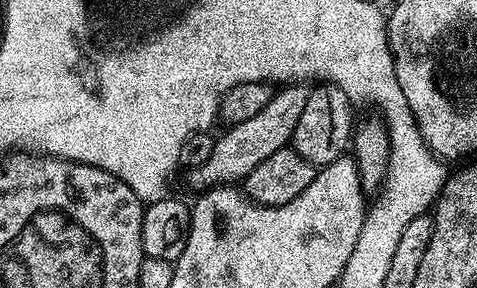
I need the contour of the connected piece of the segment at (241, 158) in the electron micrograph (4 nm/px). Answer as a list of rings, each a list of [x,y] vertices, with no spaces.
[[[293,81],[281,86],[273,94],[270,105],[266,105],[266,109],[250,117],[250,121],[231,124],[227,128],[228,132],[216,139],[214,153],[210,153],[206,165],[191,168],[187,172],[189,185],[196,187],[195,189],[207,189],[243,181],[254,168],[262,165],[262,161],[266,161],[266,157],[278,153],[278,149],[291,144],[294,129],[298,129],[298,120],[306,110],[306,101],[311,93],[312,87],[304,81]]]

